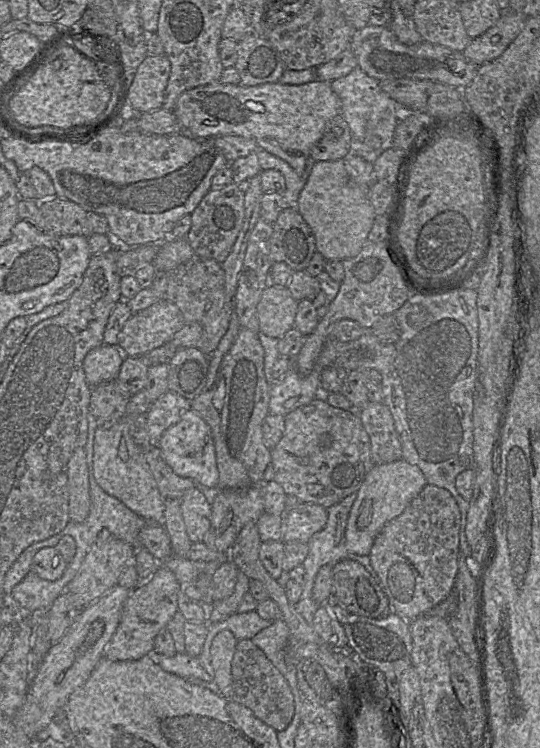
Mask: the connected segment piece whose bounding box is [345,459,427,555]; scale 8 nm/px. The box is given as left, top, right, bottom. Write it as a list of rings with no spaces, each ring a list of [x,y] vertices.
[[[403,459],[375,464],[358,489],[348,516],[345,530],[347,550],[357,555],[369,555],[382,528],[398,517],[426,485],[427,481],[422,471]]]

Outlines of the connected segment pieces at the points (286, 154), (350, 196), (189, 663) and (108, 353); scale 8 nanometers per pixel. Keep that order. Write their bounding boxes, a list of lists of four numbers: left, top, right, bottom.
[[173,79,340,175],[297,160,376,261],[150,646,214,681],[83,343,128,387]]

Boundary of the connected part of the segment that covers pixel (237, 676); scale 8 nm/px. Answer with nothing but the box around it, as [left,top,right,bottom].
[230,639,295,732]

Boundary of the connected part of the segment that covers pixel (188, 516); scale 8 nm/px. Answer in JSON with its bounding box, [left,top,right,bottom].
[180,486,212,543]

